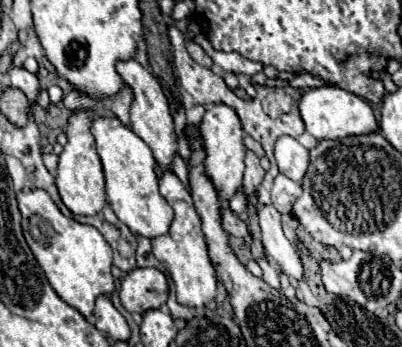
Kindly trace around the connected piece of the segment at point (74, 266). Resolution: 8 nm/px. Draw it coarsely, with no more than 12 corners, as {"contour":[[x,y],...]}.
{"contour":[[22,189],[22,229],[48,283],[84,317],[114,291],[110,245]]}

